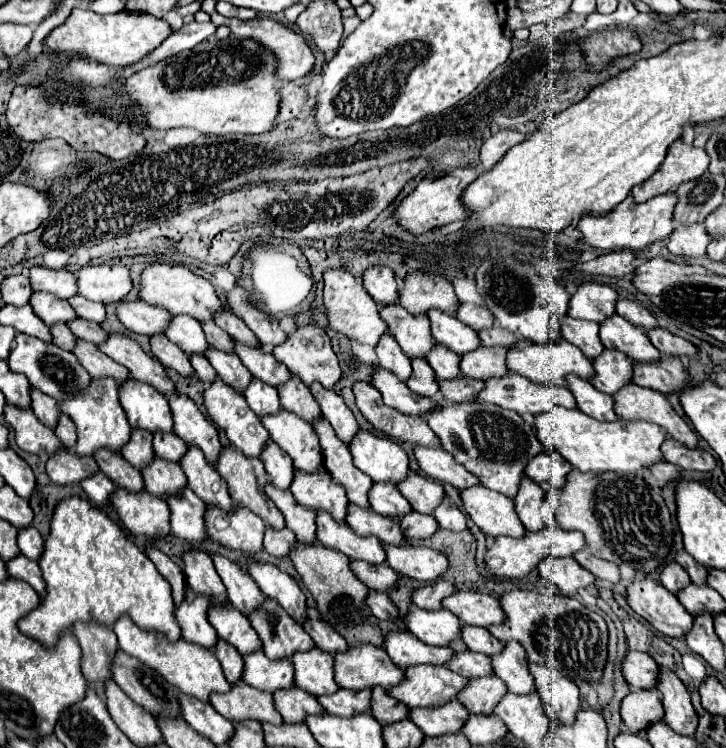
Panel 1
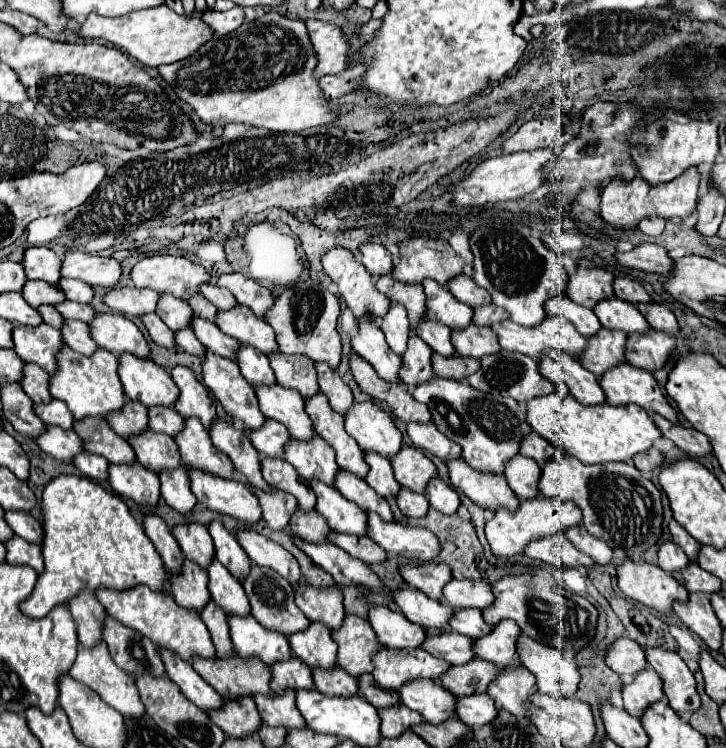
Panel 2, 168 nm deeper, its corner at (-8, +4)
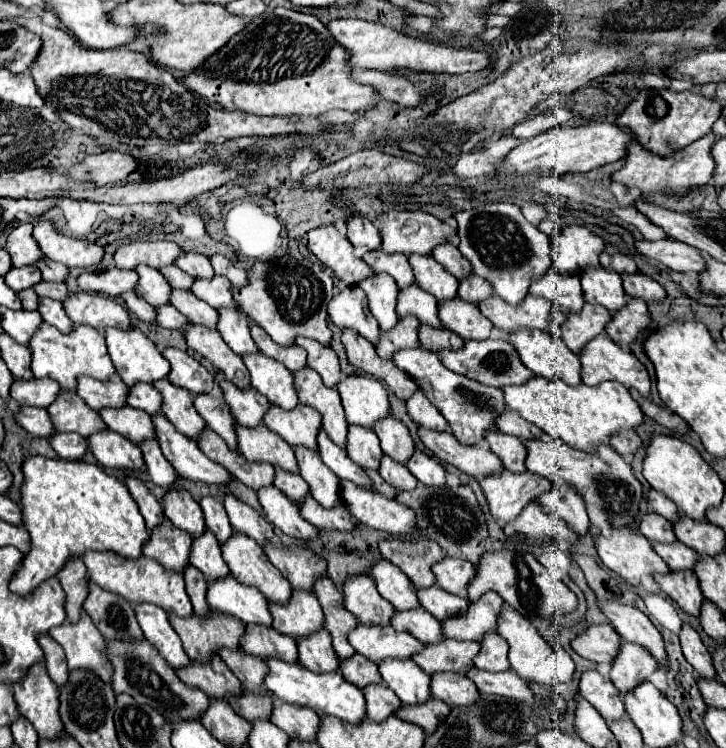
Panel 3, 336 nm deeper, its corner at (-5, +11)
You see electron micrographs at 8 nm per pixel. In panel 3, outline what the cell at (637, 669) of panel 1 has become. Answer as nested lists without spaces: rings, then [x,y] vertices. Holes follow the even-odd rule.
[[[609,623],[591,625],[571,641],[571,647],[589,661],[611,665],[613,657],[617,657],[617,649],[621,647],[621,637],[617,637],[617,631]]]

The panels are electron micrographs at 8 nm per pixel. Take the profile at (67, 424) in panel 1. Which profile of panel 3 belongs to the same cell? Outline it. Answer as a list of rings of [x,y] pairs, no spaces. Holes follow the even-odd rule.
[[[15,379],[13,387],[11,387],[11,397],[19,405],[47,407],[57,399],[59,391],[61,391],[61,387],[57,385],[57,381],[51,381],[51,379],[31,379],[31,381]]]

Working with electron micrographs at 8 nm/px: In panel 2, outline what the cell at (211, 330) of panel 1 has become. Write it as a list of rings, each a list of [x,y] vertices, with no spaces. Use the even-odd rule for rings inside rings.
[[[194,294],[194,296],[190,296],[186,302],[190,304],[190,308],[194,310],[196,316],[202,316],[202,318],[206,318],[206,320],[214,320],[214,316],[216,316],[216,306],[214,306],[212,302],[208,302],[202,294]]]

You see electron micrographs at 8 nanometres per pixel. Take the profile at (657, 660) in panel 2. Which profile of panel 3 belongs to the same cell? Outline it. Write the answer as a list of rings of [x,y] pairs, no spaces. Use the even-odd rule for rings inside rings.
[[[599,601],[599,607],[625,641],[641,645],[655,657],[659,665],[665,665],[665,641],[661,641],[661,633],[643,611],[615,601]]]

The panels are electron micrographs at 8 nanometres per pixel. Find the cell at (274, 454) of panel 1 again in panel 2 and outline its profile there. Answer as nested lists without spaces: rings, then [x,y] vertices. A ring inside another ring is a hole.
[[[266,418],[266,422],[262,424],[262,428],[250,430],[248,438],[250,438],[252,446],[258,452],[262,452],[266,456],[282,456],[284,444],[290,440],[290,434],[284,428],[284,424],[280,424],[278,420]]]

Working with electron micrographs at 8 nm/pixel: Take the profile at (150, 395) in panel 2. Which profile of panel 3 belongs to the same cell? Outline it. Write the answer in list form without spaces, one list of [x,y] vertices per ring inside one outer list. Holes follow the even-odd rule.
[[[107,329],[105,339],[111,361],[125,385],[153,385],[155,381],[167,379],[171,369],[169,361],[165,361],[153,341],[149,341],[139,329]]]

